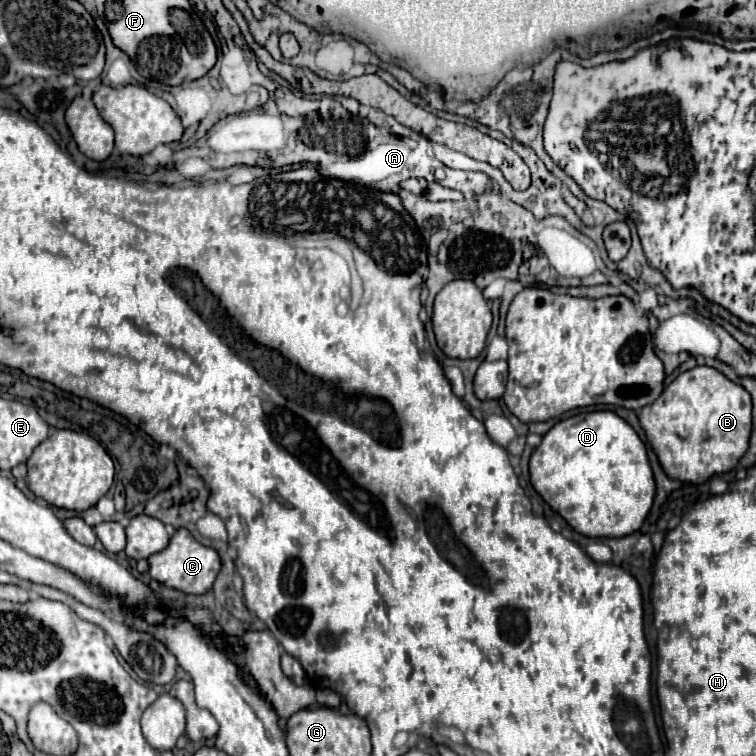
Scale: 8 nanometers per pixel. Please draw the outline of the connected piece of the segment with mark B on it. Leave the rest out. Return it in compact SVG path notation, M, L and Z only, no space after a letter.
M695 366L693 370L679 374L671 384L667 384L663 394L653 404L643 408L643 412L639 414L639 422L669 478L703 484L715 474L725 474L733 470L747 452L753 428L751 410L751 394L741 384L735 384L711 366Z

